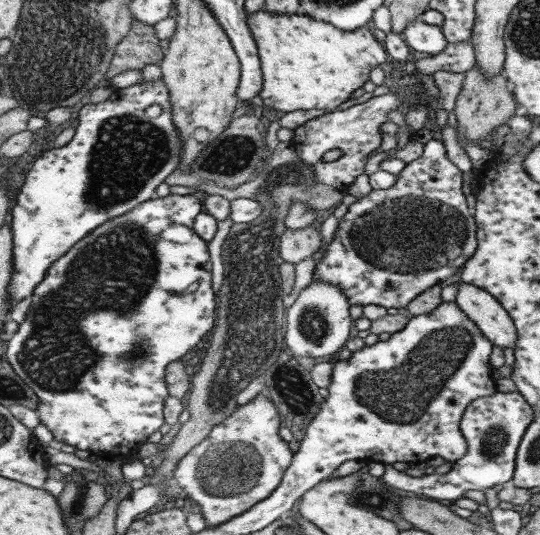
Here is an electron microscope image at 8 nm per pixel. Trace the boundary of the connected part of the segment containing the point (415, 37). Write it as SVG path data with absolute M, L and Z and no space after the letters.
M422 19L410 21L401 31L406 46L419 53L438 54L446 44L440 26L429 25Z

